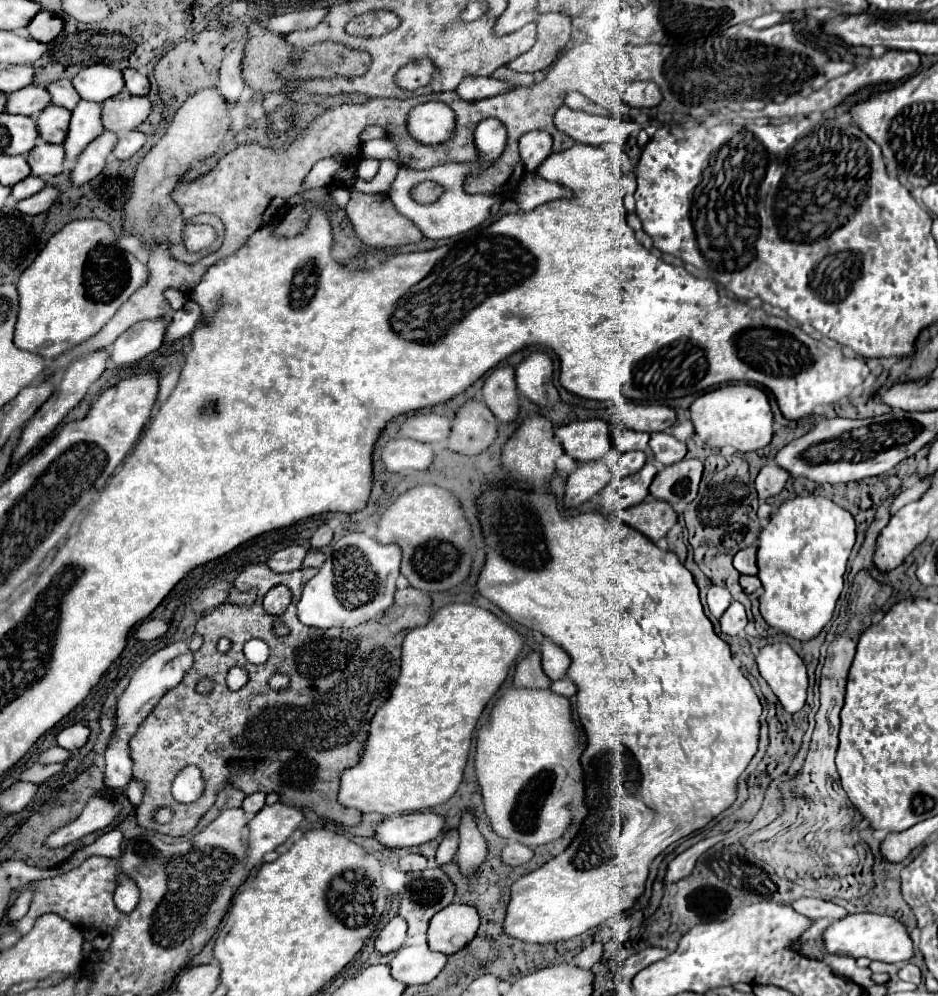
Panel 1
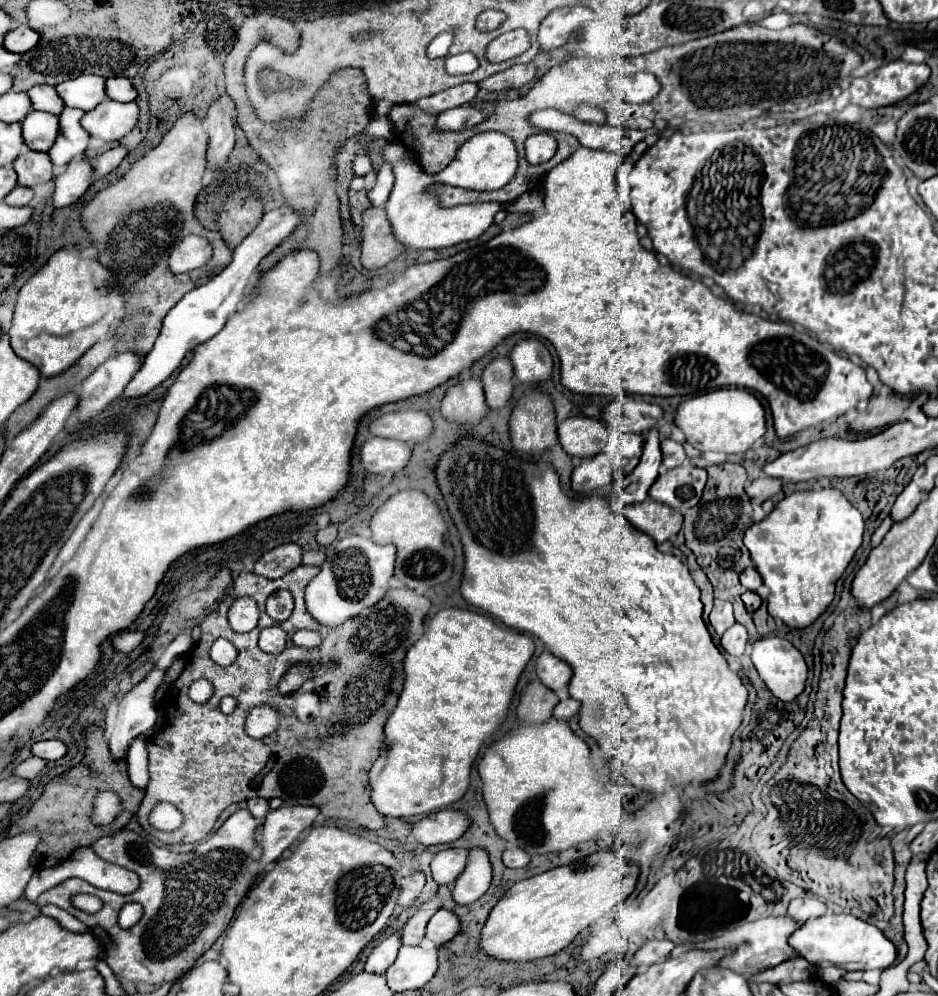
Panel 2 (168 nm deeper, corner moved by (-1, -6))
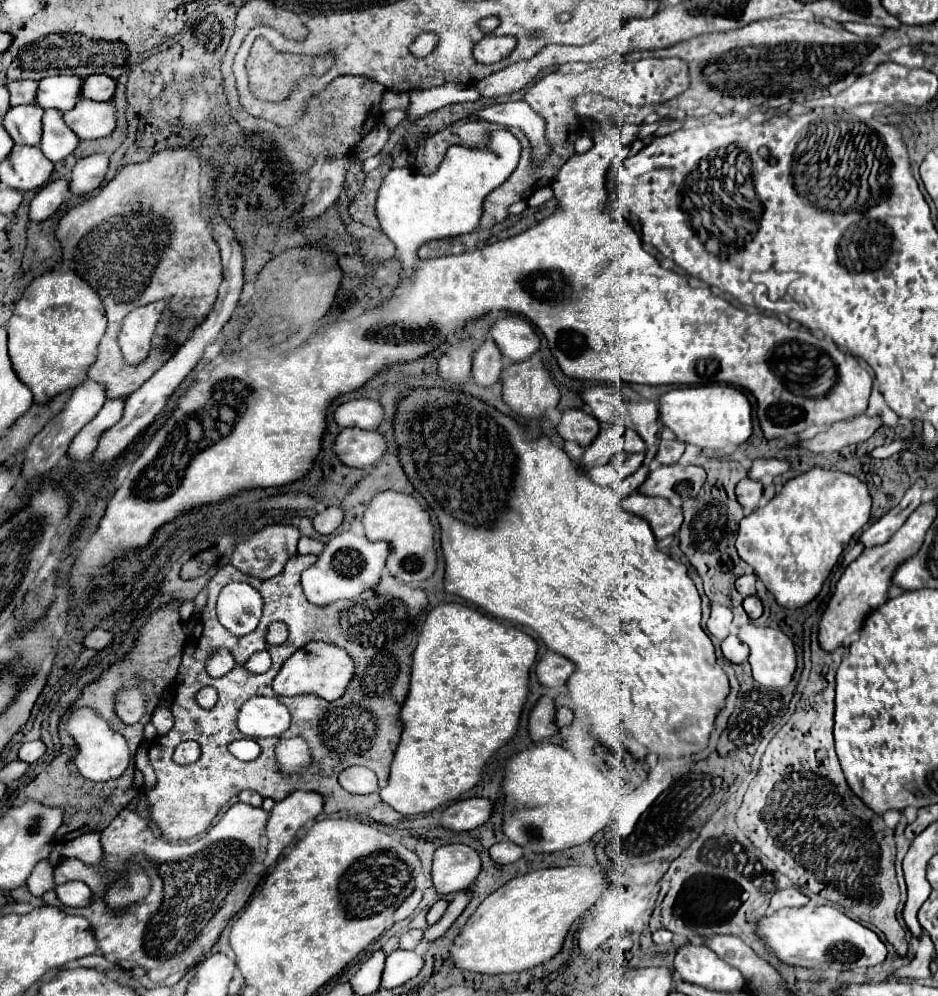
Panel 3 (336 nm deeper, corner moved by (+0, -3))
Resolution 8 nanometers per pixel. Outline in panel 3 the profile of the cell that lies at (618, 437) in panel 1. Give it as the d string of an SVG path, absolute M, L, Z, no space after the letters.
M625 430L625 452L645 452L645 442L633 430Z

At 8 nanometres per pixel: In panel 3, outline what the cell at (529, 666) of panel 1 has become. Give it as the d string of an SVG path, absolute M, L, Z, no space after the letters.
M541 696L529 714L529 736L533 742L541 742L557 734L555 704L549 696Z

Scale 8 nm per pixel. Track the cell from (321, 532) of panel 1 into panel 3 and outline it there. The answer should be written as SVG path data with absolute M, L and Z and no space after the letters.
M327 508L325 512L321 512L321 514L317 514L317 516L313 518L315 530L317 530L319 534L323 534L323 536L333 534L333 532L339 528L341 522L343 522L343 512L341 512L341 508Z

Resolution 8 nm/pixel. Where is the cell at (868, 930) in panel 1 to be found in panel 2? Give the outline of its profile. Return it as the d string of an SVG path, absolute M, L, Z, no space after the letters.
M822 915L816 919L804 921L788 939L794 951L808 959L812 965L830 963L830 965L848 965L856 963L858 969L886 969L896 959L896 947L870 923L854 915Z

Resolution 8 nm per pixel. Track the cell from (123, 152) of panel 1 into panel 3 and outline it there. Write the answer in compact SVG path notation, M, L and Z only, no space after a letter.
M91 154L81 158L71 172L71 194L85 194L95 190L107 174L109 156L107 154Z

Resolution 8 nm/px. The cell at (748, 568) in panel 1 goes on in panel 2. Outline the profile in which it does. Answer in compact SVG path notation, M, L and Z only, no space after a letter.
M748 567L748 569L744 569L742 575L740 575L740 583L742 583L748 591L756 591L756 589L762 585L762 579L760 579L760 575L758 575L758 571L756 571L754 567Z

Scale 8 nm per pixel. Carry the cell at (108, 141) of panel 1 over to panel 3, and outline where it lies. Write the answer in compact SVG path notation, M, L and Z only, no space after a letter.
M59 178L49 182L31 202L29 206L29 218L31 220L45 220L49 218L65 200L65 196L69 194L69 180L67 178Z

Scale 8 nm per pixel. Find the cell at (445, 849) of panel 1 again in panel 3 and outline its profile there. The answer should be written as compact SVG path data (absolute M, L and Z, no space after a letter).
M447 844L435 850L433 884L439 894L459 892L473 884L481 868L479 854L465 844Z

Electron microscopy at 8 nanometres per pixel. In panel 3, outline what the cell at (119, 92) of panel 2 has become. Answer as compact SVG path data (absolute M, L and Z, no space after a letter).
M95 74L83 82L83 98L89 100L111 100L115 96L117 82L105 74Z

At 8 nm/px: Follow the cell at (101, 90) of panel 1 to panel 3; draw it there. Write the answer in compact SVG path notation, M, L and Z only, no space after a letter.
M51 76L39 82L37 104L41 108L59 108L67 112L75 108L77 100L81 100L81 84L79 76Z

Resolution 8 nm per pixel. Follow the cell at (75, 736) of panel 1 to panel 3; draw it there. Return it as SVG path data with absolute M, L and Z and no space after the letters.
M37 740L37 742L27 742L27 744L23 744L21 746L21 750L19 750L19 760L23 760L23 762L35 762L35 760L39 760L43 754L45 754L45 744L41 742L41 740Z

